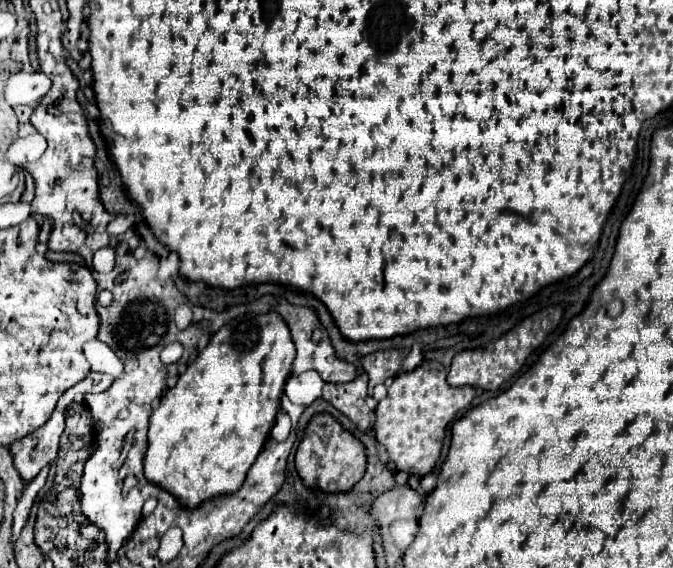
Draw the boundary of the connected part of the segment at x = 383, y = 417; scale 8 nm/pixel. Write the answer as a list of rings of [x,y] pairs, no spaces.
[[[423,362],[413,372],[399,374],[387,388],[387,396],[375,408],[375,440],[385,446],[395,470],[411,476],[425,476],[433,470],[445,438],[447,424],[471,404],[475,390],[471,386],[453,388],[445,380],[445,368],[439,362]]]

